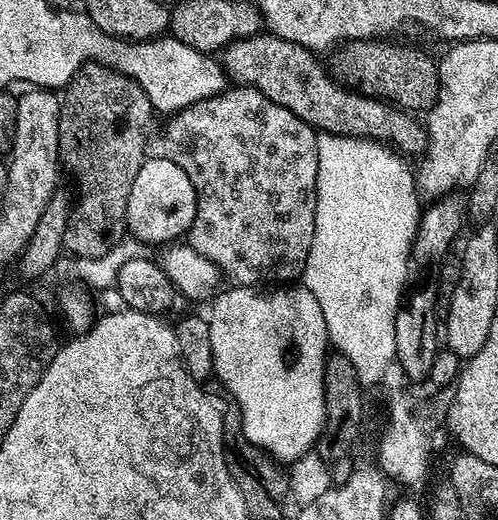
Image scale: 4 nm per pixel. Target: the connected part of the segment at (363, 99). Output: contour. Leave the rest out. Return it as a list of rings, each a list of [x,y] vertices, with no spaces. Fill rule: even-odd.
[[[260,31],[254,33],[251,37],[240,37],[231,42],[226,49],[222,50],[221,53],[221,64],[223,66],[224,73],[227,74],[228,78],[232,82],[241,85],[250,85],[252,89],[260,89],[263,94],[269,99],[273,99],[273,103],[281,103],[281,107],[289,107],[289,111],[293,111],[293,115],[297,115],[305,123],[309,123],[311,128],[316,131],[322,131],[325,133],[344,133],[346,137],[366,137],[373,141],[381,141],[385,145],[390,145],[396,153],[400,155],[408,155],[407,153],[415,153],[414,155],[422,155],[427,152],[427,131],[422,120],[419,121],[418,116],[412,115],[408,110],[402,107],[396,107],[394,104],[388,103],[386,100],[377,97],[368,97],[365,93],[360,93],[358,89],[352,89],[343,84],[341,81],[335,80],[331,76],[328,66],[322,65],[318,61],[316,54],[310,49],[301,47],[297,43],[293,43],[289,39],[281,39],[278,35],[270,31]]]

